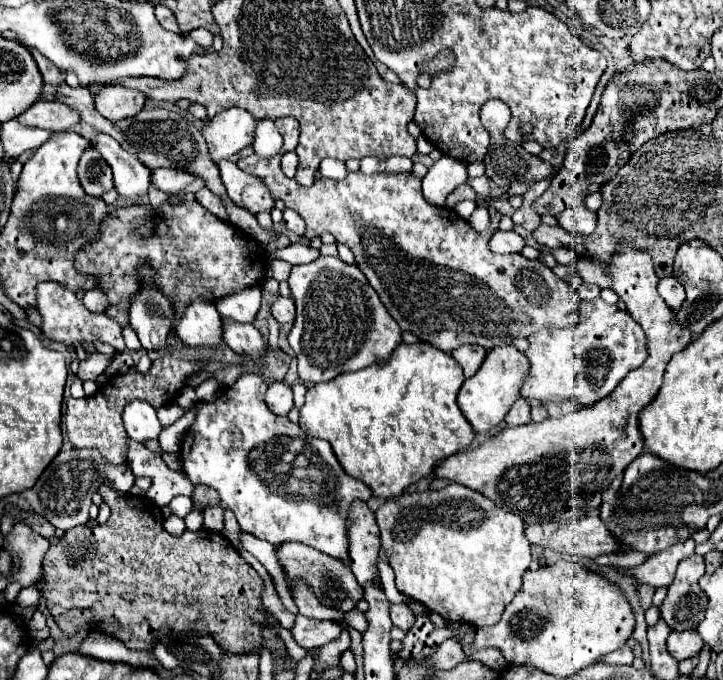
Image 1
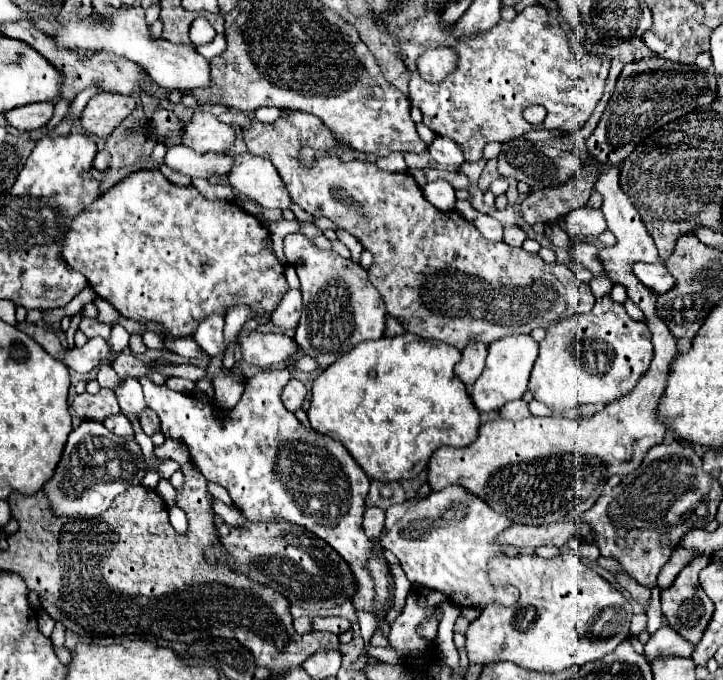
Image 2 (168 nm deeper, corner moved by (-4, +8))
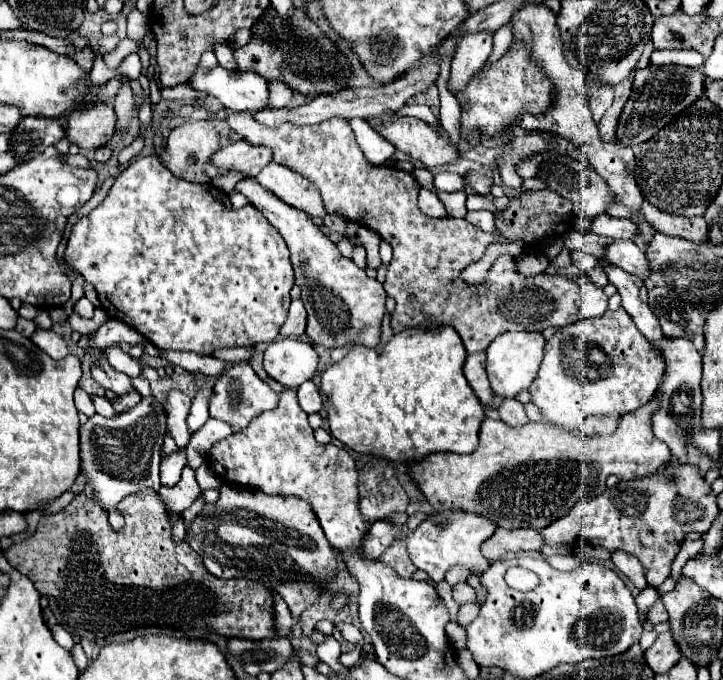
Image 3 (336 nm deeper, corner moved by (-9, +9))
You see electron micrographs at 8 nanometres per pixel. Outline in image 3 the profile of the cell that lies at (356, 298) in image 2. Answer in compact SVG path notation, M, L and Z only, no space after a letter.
M245 177L235 185L251 205L255 205L273 227L283 235L295 269L295 283L301 287L301 299L307 309L307 337L311 343L335 349L349 343L377 347L381 339L381 321L385 315L385 289L377 279L369 279L363 269L359 269L353 259L343 257L335 243L311 223L307 213L289 207L279 201L267 189L257 185L251 177Z

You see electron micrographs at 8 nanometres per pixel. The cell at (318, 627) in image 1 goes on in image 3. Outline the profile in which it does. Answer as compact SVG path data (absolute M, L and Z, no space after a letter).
M337 623L335 627L341 631L341 635L343 635L345 641L361 643L363 645L363 635L361 635L361 631L355 625L351 625L351 623Z

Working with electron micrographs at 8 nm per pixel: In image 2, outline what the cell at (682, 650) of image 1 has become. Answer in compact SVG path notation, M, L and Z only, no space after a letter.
M662 626L654 634L650 634L650 640L644 644L644 654L652 662L656 658L668 658L668 656L692 656L694 648L682 640L670 626Z

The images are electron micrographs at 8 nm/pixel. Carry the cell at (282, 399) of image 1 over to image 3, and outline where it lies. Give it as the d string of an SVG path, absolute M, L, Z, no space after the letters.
M305 381L299 389L297 389L297 399L299 399L299 407L305 413L317 413L323 407L323 399L321 393L317 391L313 381Z

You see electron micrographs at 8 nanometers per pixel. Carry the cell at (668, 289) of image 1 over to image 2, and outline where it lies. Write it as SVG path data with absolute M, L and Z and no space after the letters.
M636 262L632 266L632 272L636 274L636 278L652 288L654 292L668 292L674 286L674 278L666 272L666 268L662 264L644 264L644 262Z

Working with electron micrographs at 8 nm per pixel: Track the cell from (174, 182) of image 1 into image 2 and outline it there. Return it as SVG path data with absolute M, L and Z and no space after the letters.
M170 146L168 152L166 152L166 164L182 174L188 174L190 178L208 178L208 176L228 176L232 166L234 166L234 154L198 154L198 152L192 152L190 148L184 148L184 146Z

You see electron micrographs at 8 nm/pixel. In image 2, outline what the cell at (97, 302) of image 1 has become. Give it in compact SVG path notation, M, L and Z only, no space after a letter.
M82 318L82 322L80 322L80 330L82 330L88 338L94 338L94 336L108 338L108 334L110 334L110 326L104 326L104 324L96 322L94 318Z

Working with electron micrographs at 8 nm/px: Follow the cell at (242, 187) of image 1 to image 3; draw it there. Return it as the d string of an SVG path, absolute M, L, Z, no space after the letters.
M269 163L253 179L261 187L271 191L275 197L279 197L283 203L295 209L301 209L309 215L325 217L325 209L323 209L319 191L315 189L315 185L311 185L311 181L303 179L299 173L289 171L287 167L277 165L277 163Z

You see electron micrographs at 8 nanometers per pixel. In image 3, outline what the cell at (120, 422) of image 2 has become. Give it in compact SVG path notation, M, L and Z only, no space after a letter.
M91 395L91 399L93 399L95 411L97 411L99 415L103 415L103 417L111 417L111 419L113 419L115 415L119 415L109 399L103 399L103 397L97 397L97 395Z

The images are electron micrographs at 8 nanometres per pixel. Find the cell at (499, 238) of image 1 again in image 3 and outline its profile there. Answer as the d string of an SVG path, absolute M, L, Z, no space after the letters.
M469 211L467 221L479 227L481 231L487 231L487 233L495 231L495 215L491 211Z

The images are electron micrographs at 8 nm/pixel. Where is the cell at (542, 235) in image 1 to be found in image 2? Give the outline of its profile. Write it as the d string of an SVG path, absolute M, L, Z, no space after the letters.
M572 244L572 254L574 254L574 260L584 264L594 276L608 276L608 272L604 270L598 258L598 248L594 244Z

